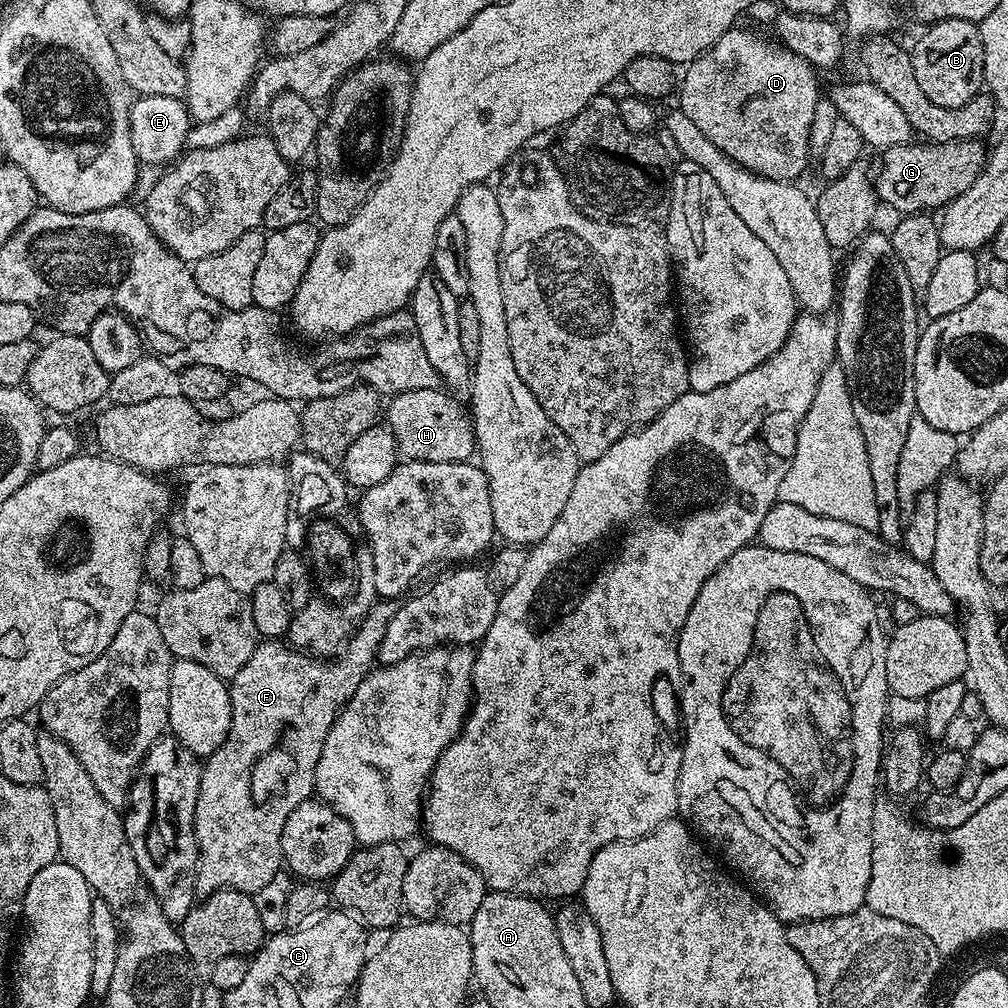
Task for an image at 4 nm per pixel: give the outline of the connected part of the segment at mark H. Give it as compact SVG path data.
M440 388L410 390L391 397L386 404L386 427L396 440L396 451L404 460L458 462L473 459L477 451L472 417L447 391Z

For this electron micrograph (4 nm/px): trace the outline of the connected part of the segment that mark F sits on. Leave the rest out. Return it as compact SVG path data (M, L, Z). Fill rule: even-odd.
M377 602L369 610L368 616L360 623L359 630L353 634L351 640L344 645L342 651L335 658L317 658L307 651L297 650L289 646L283 639L268 638L263 642L257 643L250 662L246 662L246 666L242 666L242 670L238 670L238 674L231 676L228 689L230 702L232 703L230 734L228 735L228 741L213 756L209 756L203 761L198 802L194 806L197 897L209 896L220 888L233 888L239 892L255 894L258 890L262 890L262 886L266 886L266 882L270 882L275 876L281 875L282 857L280 855L280 847L282 846L282 826L286 826L286 818L290 818L290 814L294 814L294 810L298 810L298 806L302 806L302 802L306 802L313 795L316 787L316 767L318 766L318 758L322 754L322 742L326 742L326 734L330 734L330 730L336 721L336 715L344 708L344 703L354 694L354 690L358 690L362 678L366 678L377 663L380 647L382 646L382 638L386 638L386 626L390 626L390 618L394 618L396 610L397 605L395 603Z

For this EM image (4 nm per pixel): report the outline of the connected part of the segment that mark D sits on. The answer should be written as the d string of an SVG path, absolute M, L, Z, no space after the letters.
M734 26L726 34L722 34L722 38L718 38L718 42L714 42L714 46L710 46L697 60L692 61L683 69L684 76L682 72L682 79L678 84L678 96L680 92L679 111L684 112L686 118L694 121L694 126L698 126L698 130L702 130L702 134L706 134L706 138L710 138L710 142L714 142L719 150L724 151L729 158L742 165L746 170L756 172L768 179L799 181L799 176L803 174L808 160L810 161L808 139L810 138L810 122L814 122L814 106L822 99L822 92L816 85L817 69L813 68L810 62L806 62L806 58L798 58L798 54L794 54L783 44L773 42L771 39L769 39L770 41L763 40L758 33L747 32L746 29L740 27Z

